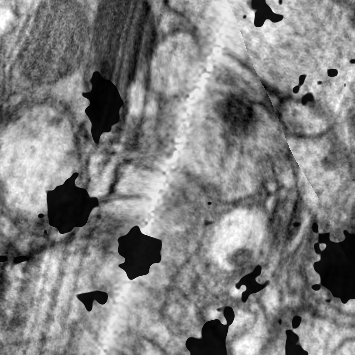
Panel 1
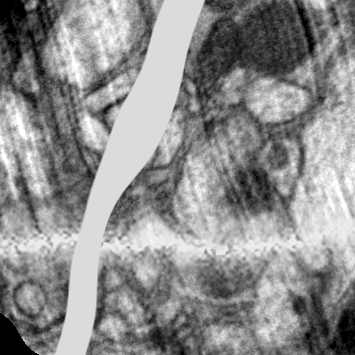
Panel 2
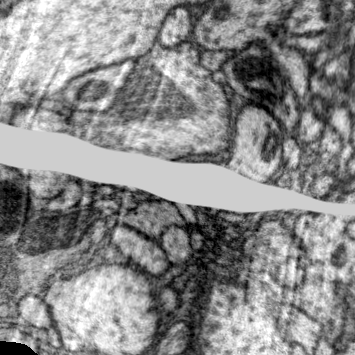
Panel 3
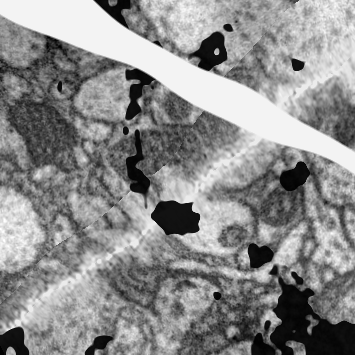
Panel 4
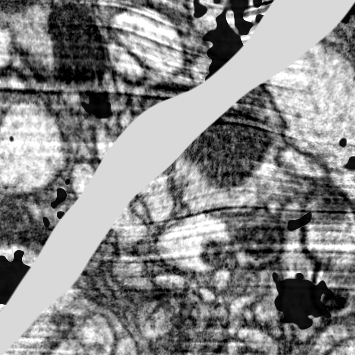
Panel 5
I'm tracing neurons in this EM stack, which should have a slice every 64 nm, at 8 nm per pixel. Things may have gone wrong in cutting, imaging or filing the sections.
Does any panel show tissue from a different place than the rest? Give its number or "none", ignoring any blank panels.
none

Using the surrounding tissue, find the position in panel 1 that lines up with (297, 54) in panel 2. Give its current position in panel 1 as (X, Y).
(143, 18)

